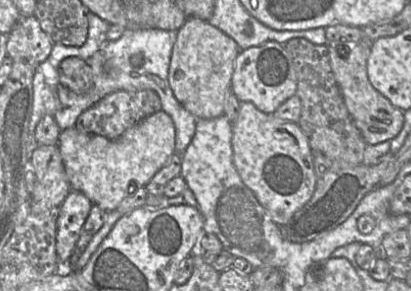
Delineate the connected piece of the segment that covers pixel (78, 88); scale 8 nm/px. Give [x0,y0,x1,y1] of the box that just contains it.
[58,57,93,94]

